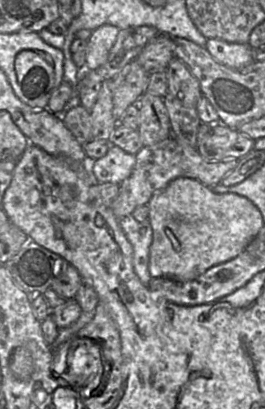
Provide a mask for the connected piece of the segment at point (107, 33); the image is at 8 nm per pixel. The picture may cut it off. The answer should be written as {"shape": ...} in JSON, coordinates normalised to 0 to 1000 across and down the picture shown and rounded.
{"shape":[[[415,59],[347,76],[328,108],[321,171],[358,171],[400,152],[449,76],[449,68]]]}

